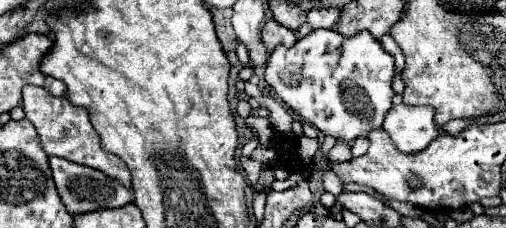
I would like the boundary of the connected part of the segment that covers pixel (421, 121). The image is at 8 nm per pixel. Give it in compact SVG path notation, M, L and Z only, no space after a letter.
M401 103L389 109L383 121L383 129L389 133L399 151L417 153L439 135L433 117L435 117L433 107L427 105L411 107Z

